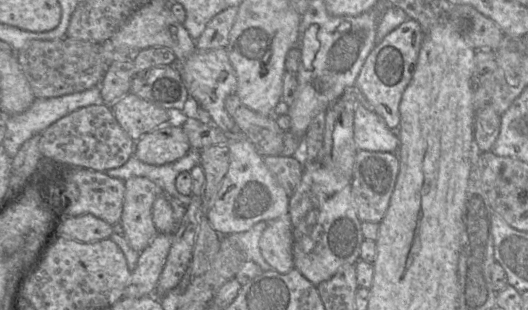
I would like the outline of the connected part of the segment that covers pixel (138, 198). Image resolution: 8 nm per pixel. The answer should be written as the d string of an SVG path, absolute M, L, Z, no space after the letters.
M131 177L124 181L124 186L120 220L122 234L132 249L141 252L157 234L152 207L162 191L154 182L144 177Z

